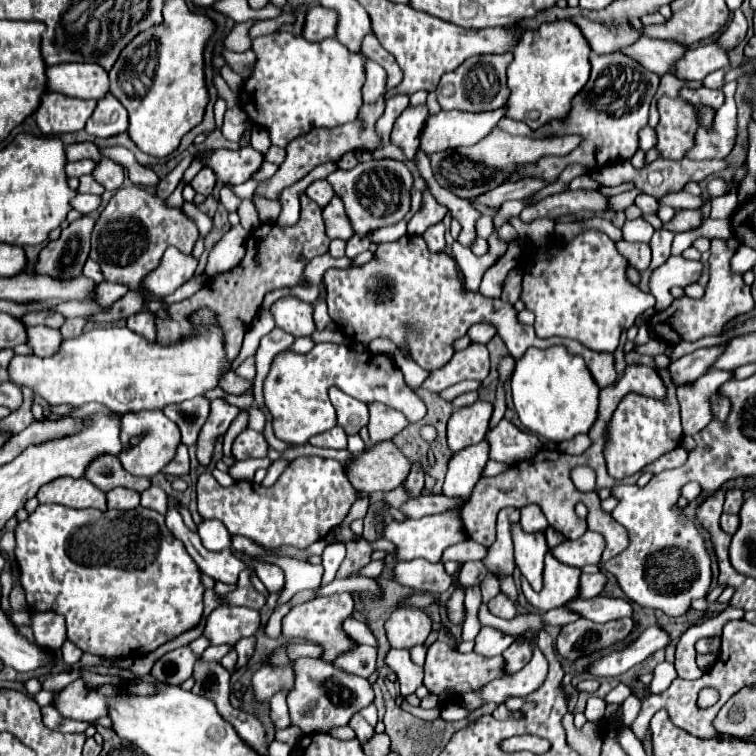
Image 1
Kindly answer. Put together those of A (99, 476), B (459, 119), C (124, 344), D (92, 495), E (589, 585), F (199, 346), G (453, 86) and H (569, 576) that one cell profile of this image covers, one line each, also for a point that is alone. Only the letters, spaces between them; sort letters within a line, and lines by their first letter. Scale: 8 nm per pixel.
A
B
C F
D
E
G
H

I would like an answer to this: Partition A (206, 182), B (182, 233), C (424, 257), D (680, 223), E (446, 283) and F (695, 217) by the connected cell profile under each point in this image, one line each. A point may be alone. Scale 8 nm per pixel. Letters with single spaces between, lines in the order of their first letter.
A
B
C E
D F

